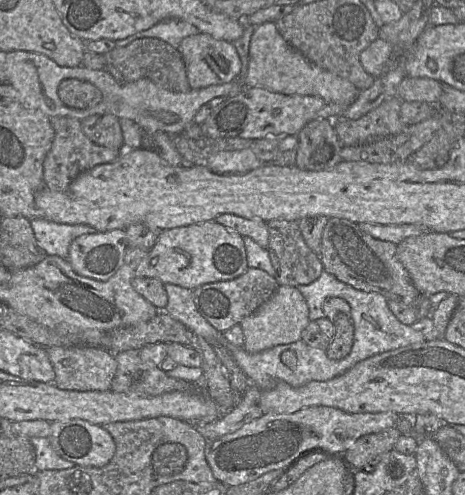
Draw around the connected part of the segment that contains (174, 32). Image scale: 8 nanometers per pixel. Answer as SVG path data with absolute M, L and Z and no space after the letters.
M171 18L161 21L147 30L138 32L125 39L115 41L115 47L126 46L139 38L158 38L179 50L180 42L184 38L198 33L199 30L191 23Z

